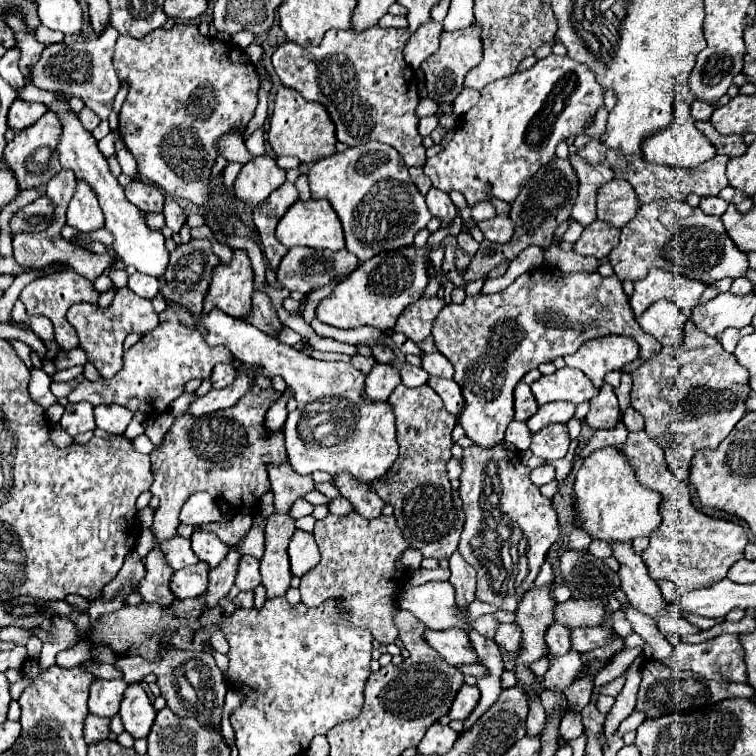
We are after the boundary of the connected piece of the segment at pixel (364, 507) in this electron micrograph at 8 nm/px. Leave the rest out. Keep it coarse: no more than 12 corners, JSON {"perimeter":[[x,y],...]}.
{"perimeter":[[351,476],[335,486],[363,518],[379,518],[385,502]]}

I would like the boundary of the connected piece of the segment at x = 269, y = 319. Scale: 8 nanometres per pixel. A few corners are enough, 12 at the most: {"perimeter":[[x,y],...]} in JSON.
{"perimeter":[[253,292],[245,320],[275,336],[281,328],[269,296]]}

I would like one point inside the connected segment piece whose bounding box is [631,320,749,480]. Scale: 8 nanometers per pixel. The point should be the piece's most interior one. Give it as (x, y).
(706, 385)

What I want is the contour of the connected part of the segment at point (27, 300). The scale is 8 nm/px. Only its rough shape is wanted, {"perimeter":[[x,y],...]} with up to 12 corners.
{"perimeter":[[67,264],[33,280],[19,300],[53,322],[61,350],[79,346],[65,314],[95,302],[91,280]]}

